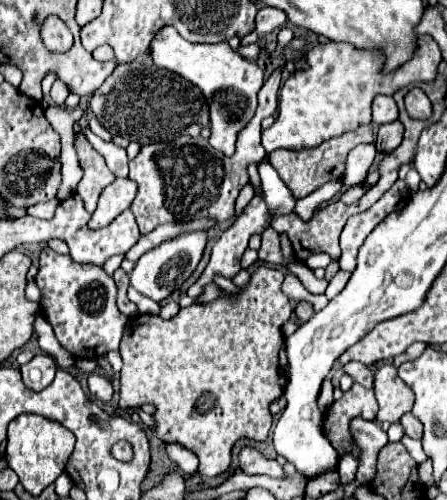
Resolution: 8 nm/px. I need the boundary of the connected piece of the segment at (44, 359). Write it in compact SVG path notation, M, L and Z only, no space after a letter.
M39 354L31 362L21 366L21 374L31 390L43 390L49 382L53 382L55 368L57 364L49 354Z

